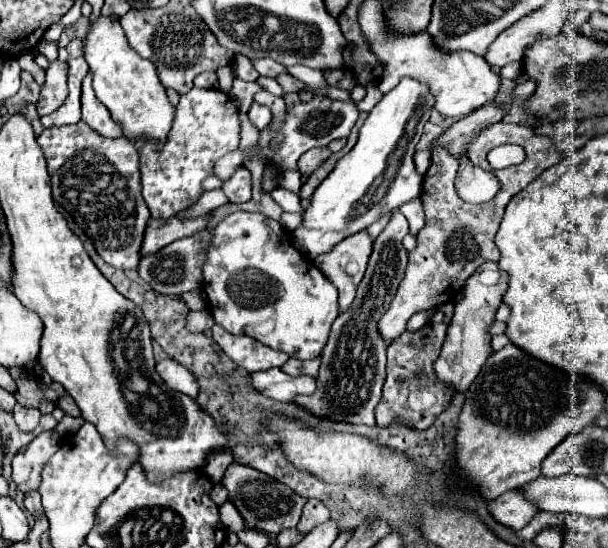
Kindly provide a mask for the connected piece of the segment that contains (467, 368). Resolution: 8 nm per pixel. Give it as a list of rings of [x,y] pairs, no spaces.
[[[485,262],[465,280],[465,286],[461,290],[463,298],[455,304],[455,314],[447,330],[441,356],[435,362],[437,380],[443,382],[445,386],[451,386],[453,392],[465,392],[479,374],[479,370],[483,368],[485,360],[491,356],[491,336],[487,334],[487,328],[495,320],[495,312],[501,304],[505,290],[507,274],[499,270],[495,262]]]

